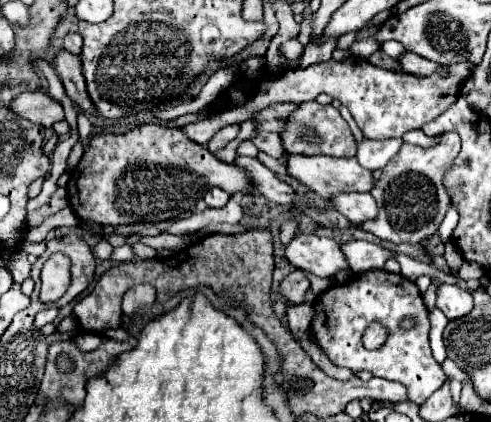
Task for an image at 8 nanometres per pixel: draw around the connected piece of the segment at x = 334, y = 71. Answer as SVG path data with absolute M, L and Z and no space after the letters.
M354 55L346 57L344 61L330 59L304 69L286 71L280 77L266 77L258 85L258 93L240 109L238 107L224 109L222 113L214 113L212 117L204 117L204 119L198 119L196 123L184 125L182 131L186 131L186 137L192 137L200 145L206 145L220 127L242 123L252 113L260 111L270 103L280 103L280 101L304 103L304 101L316 99L320 93L326 93L332 99L338 99L344 107L348 107L348 111L352 113L354 121L360 125L366 139L402 137L406 131L420 129L424 123L442 115L444 109L448 109L458 99L458 87L472 73L472 63L462 61L462 63L450 65L448 69L450 69L448 77L440 77L440 75L416 77L402 71L388 71L388 69L374 67L368 59L354 57Z

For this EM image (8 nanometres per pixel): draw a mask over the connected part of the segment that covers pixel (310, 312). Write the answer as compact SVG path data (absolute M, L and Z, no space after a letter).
M314 303L292 305L288 309L288 327L290 331L306 331L314 319Z

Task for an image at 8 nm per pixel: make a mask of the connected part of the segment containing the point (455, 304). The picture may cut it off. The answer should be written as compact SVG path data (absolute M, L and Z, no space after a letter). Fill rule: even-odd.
M442 283L438 289L438 297L436 297L436 307L444 311L444 315L448 319L458 319L464 317L466 313L470 313L470 309L474 309L472 305L472 295L466 289L460 289L458 285L448 285Z

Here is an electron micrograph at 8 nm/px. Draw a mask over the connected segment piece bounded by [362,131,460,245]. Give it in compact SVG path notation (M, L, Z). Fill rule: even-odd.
M454 131L442 133L440 143L434 149L424 149L424 153L396 153L388 161L388 169L384 169L380 181L376 181L370 191L380 209L378 219L366 221L362 229L394 245L420 243L432 237L450 207L450 197L442 185L442 177L458 153L460 137Z

